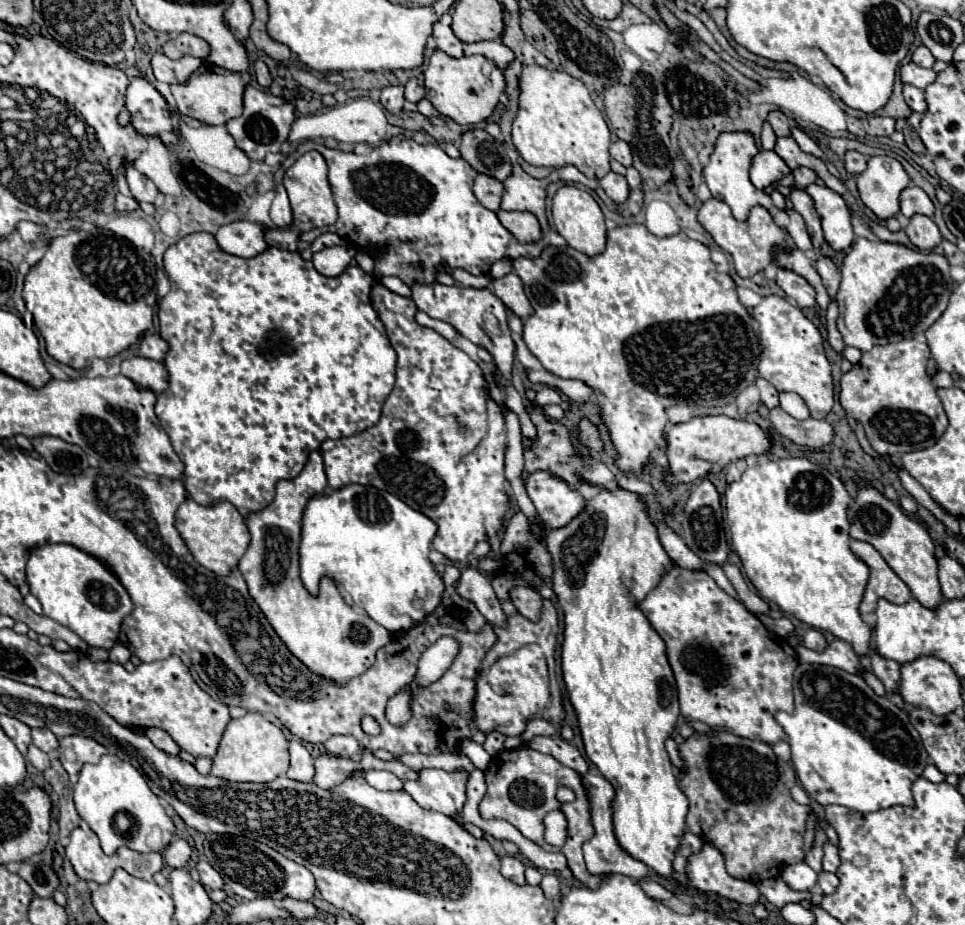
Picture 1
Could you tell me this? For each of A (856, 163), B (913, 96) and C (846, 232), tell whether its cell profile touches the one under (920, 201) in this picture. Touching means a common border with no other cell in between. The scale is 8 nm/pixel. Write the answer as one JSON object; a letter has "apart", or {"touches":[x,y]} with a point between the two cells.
{"A":"apart","B":"apart","C":"apart"}

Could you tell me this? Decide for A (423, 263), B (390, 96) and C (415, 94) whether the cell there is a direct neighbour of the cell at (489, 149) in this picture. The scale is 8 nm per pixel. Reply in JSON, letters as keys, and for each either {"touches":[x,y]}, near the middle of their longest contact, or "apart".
{"A":{"touches":[469,163]},"B":"apart","C":"apart"}

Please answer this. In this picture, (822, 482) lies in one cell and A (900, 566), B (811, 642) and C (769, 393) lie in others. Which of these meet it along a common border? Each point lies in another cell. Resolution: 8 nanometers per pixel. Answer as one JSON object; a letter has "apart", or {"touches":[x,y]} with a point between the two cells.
{"A":{"touches":[848,519]},"B":{"touches":[818,629]},"C":"apart"}

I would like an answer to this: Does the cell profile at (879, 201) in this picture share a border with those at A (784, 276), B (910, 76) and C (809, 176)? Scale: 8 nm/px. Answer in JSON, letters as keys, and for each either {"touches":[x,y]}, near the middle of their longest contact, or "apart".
{"A":"apart","B":"apart","C":"apart"}

